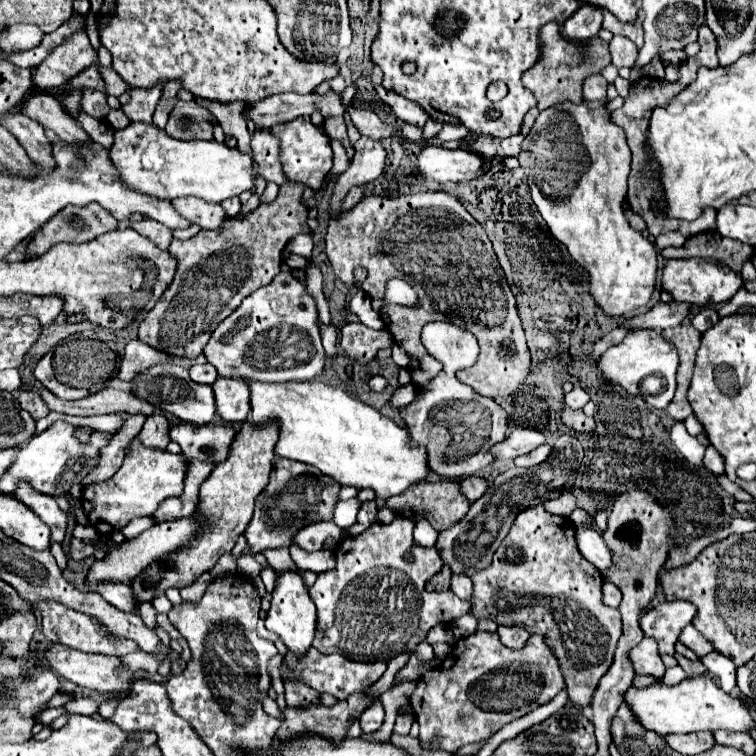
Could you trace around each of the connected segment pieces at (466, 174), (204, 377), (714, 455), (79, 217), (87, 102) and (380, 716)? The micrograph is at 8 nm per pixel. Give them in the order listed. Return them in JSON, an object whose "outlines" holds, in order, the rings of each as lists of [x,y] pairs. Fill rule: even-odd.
{"outlines":[[[[426,146],[416,158],[416,176],[430,178],[440,184],[474,180],[480,174],[482,174],[480,156],[464,148],[446,150],[440,146]]],[[[198,364],[198,366],[192,366],[190,368],[190,378],[194,382],[200,382],[200,384],[214,384],[216,378],[218,378],[218,372],[216,368],[212,368],[212,364]]],[[[712,446],[706,448],[704,466],[706,466],[706,470],[710,470],[712,474],[722,474],[722,472],[724,472],[724,458],[716,452],[716,448],[712,448]]],[[[92,202],[88,206],[66,206],[62,208],[56,216],[52,216],[52,220],[48,220],[48,224],[44,224],[28,242],[26,246],[26,260],[30,258],[38,258],[42,256],[44,252],[48,252],[48,248],[52,248],[54,244],[58,242],[74,242],[74,244],[82,244],[82,242],[90,242],[94,238],[98,238],[100,234],[106,234],[106,232],[112,232],[118,228],[118,222],[116,218],[106,210],[102,208],[100,204]]],[[[84,88],[84,92],[82,92],[82,110],[86,114],[98,118],[98,120],[104,120],[106,114],[110,112],[110,106],[106,102],[106,94]]],[[[376,698],[376,704],[372,704],[372,708],[366,708],[362,712],[360,724],[364,732],[376,732],[382,726],[382,722],[384,722],[384,706],[382,706],[382,700]]]]}

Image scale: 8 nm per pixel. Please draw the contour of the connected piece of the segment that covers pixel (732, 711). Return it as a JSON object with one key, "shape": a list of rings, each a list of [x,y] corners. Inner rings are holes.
{"shape":[[[708,676],[686,678],[676,686],[666,686],[664,682],[656,682],[646,688],[630,686],[628,692],[624,692],[624,702],[628,704],[628,708],[632,708],[632,714],[646,730],[652,730],[660,736],[688,734],[688,732],[698,732],[698,730],[714,732],[720,728],[746,732],[750,728],[754,728],[754,722],[752,722],[746,706],[738,698],[726,694]]]}

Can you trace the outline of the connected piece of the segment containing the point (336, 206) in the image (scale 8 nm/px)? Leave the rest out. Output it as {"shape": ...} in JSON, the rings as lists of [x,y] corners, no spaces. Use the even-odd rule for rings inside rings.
{"shape":[[[362,136],[356,144],[354,144],[354,158],[350,168],[340,174],[336,178],[336,186],[334,186],[334,196],[332,196],[332,210],[330,216],[336,216],[338,212],[342,212],[340,208],[340,200],[344,198],[344,194],[352,188],[352,186],[362,186],[368,184],[372,180],[376,180],[382,172],[384,172],[384,160],[386,160],[386,150],[382,146],[380,140],[374,140],[370,136]]]}

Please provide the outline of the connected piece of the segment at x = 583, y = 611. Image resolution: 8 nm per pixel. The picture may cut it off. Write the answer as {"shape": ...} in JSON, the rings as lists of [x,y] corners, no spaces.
{"shape":[[[544,506],[526,508],[516,516],[508,536],[498,546],[494,562],[484,572],[476,572],[472,576],[472,582],[474,594],[470,612],[476,618],[490,618],[500,626],[516,624],[524,626],[530,634],[544,634],[548,646],[554,650],[560,662],[570,700],[580,708],[590,706],[596,684],[608,672],[614,660],[614,650],[622,632],[622,620],[618,608],[608,608],[602,602],[600,588],[604,584],[604,576],[596,568],[592,568],[592,564],[584,560],[584,556],[580,556],[580,550],[576,548],[574,524],[564,516],[546,512]]]}

